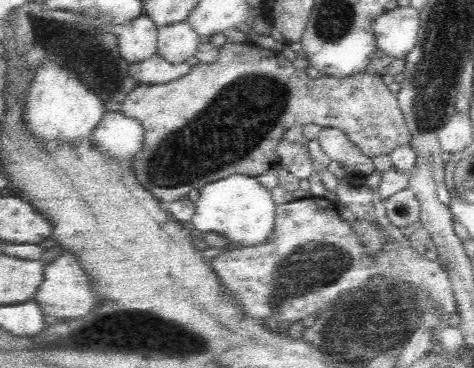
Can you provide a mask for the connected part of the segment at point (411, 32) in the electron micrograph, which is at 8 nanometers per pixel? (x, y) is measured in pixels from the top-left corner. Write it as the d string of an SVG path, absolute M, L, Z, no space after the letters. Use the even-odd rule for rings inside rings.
M398 6L378 15L372 24L376 46L381 54L405 59L418 42L420 14L410 6Z

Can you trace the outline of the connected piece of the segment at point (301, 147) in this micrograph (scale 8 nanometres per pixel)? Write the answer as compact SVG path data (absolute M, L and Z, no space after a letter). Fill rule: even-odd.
M286 137L276 145L275 153L278 155L278 168L284 168L296 178L308 179L315 171L312 166L312 157L306 141L288 141Z

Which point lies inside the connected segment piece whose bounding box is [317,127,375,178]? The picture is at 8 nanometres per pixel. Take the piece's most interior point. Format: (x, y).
(334, 142)

